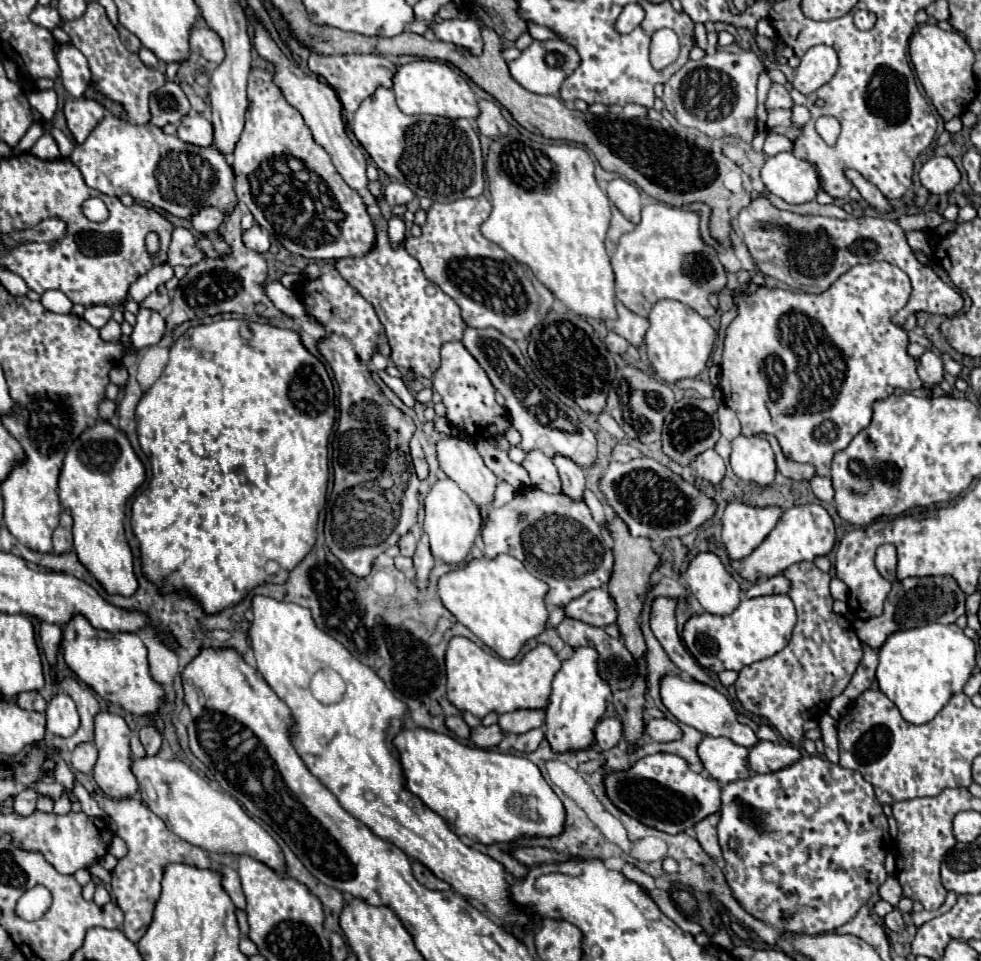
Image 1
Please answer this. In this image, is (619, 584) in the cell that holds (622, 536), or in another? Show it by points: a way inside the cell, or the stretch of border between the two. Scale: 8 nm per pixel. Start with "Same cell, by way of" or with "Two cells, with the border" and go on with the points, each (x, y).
Same cell, by way of (620, 560)

